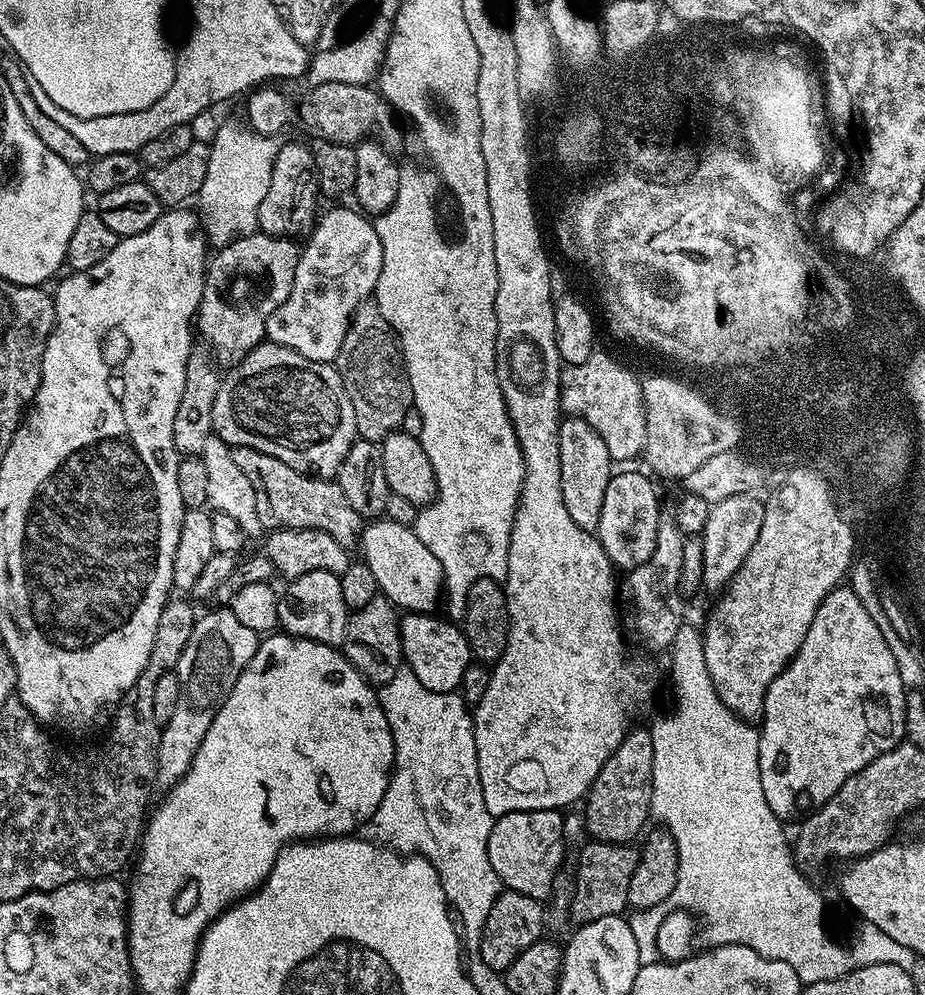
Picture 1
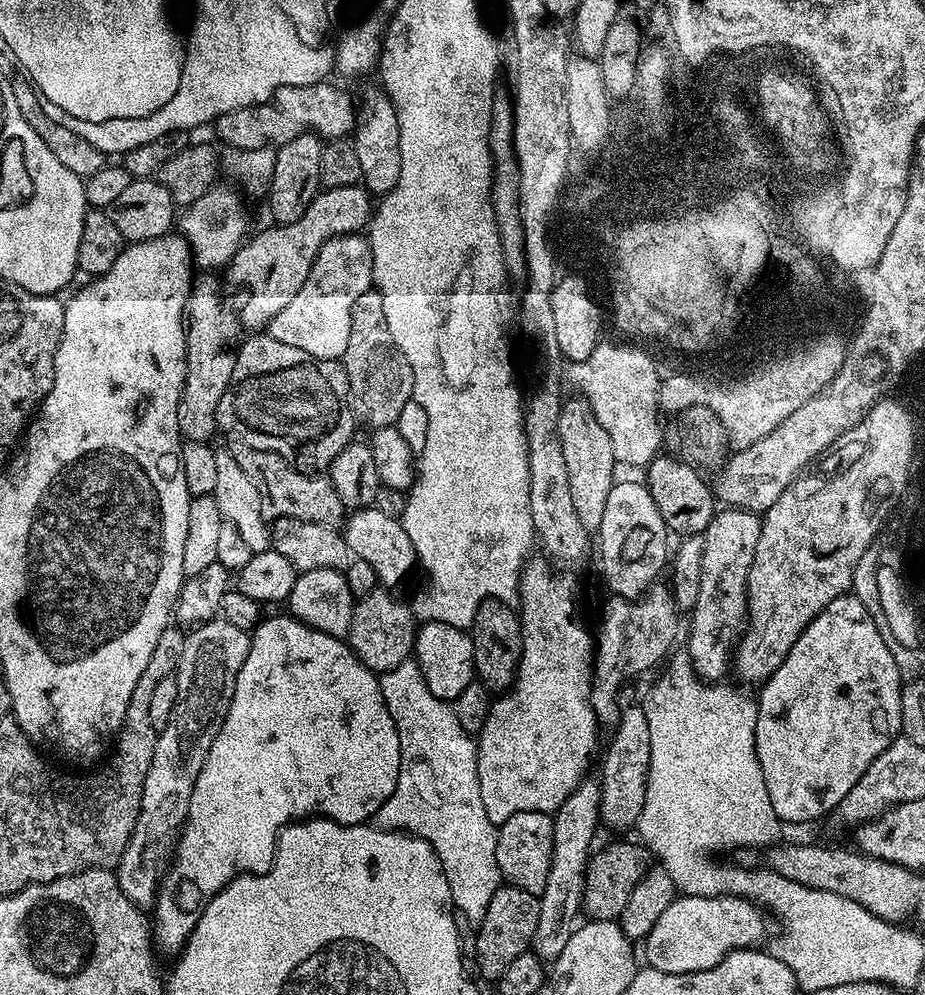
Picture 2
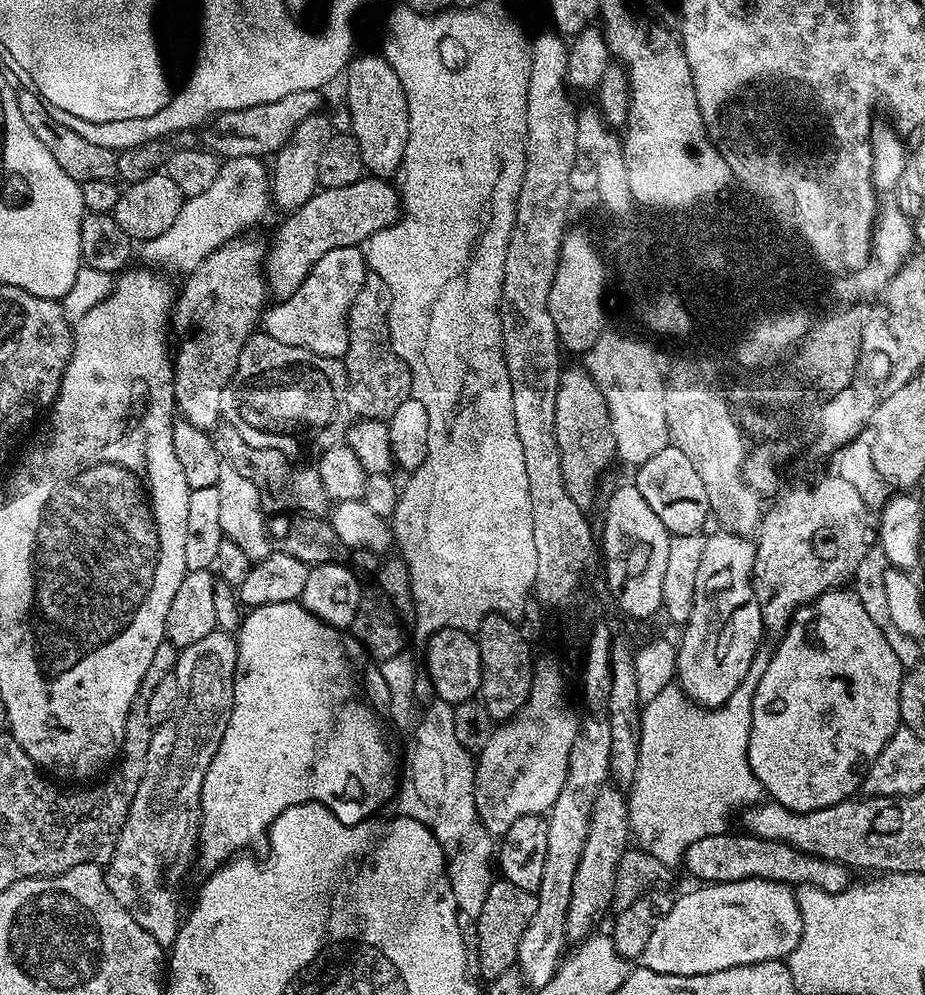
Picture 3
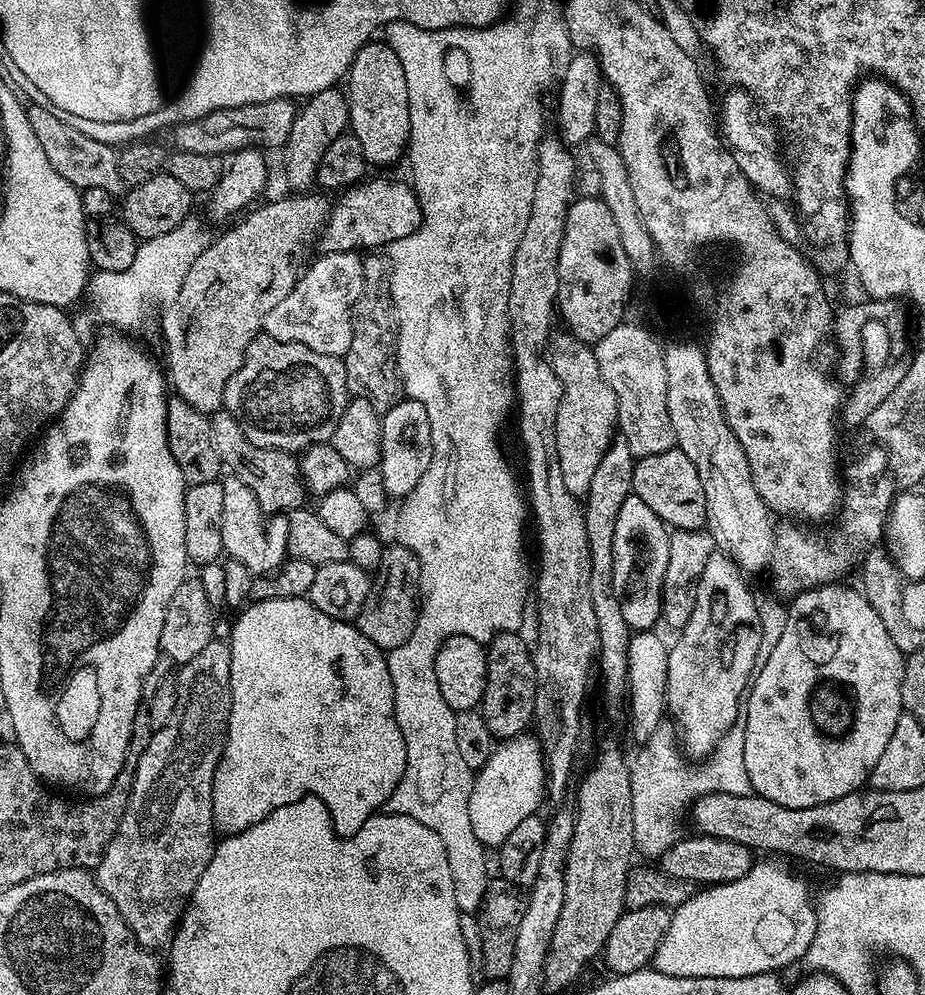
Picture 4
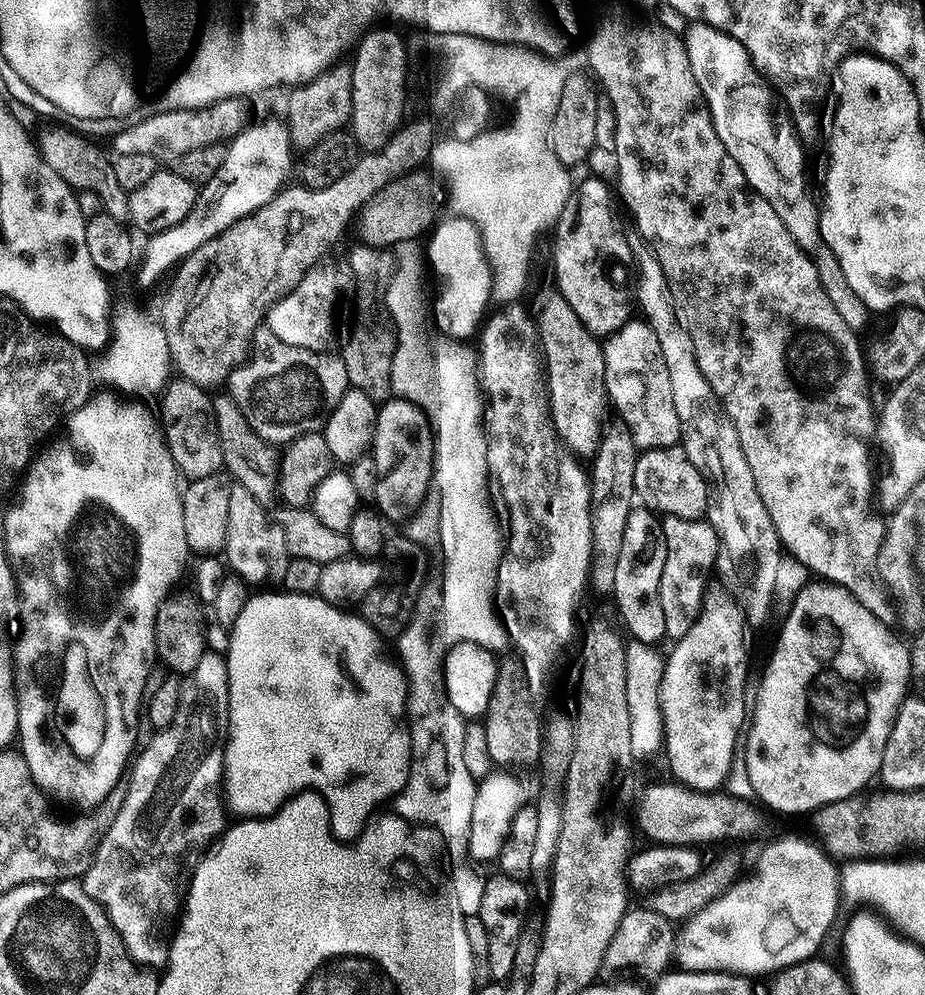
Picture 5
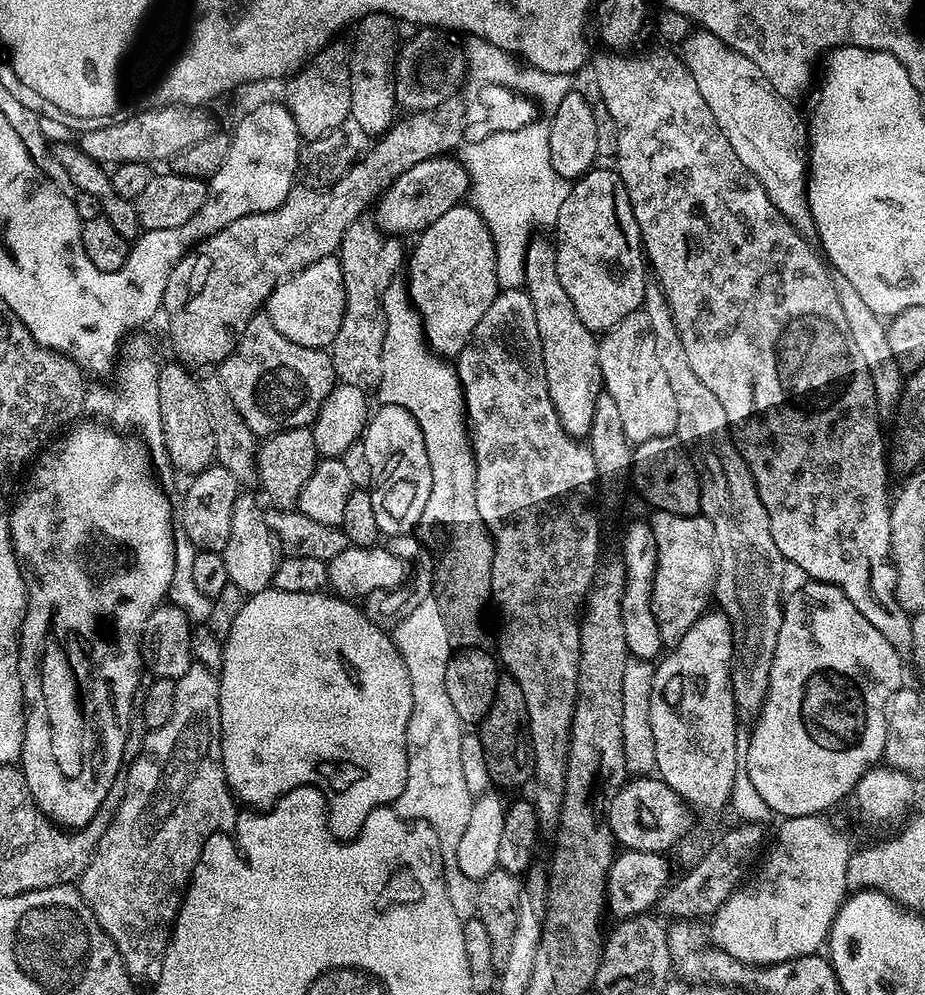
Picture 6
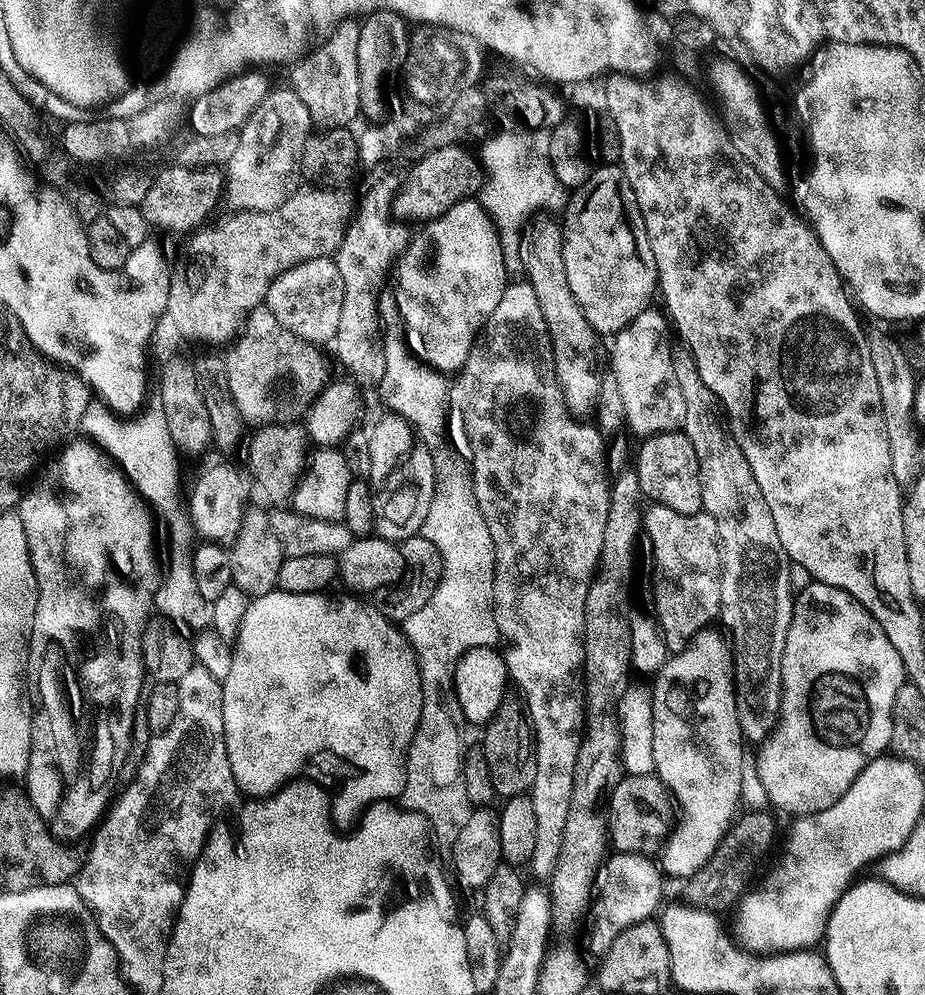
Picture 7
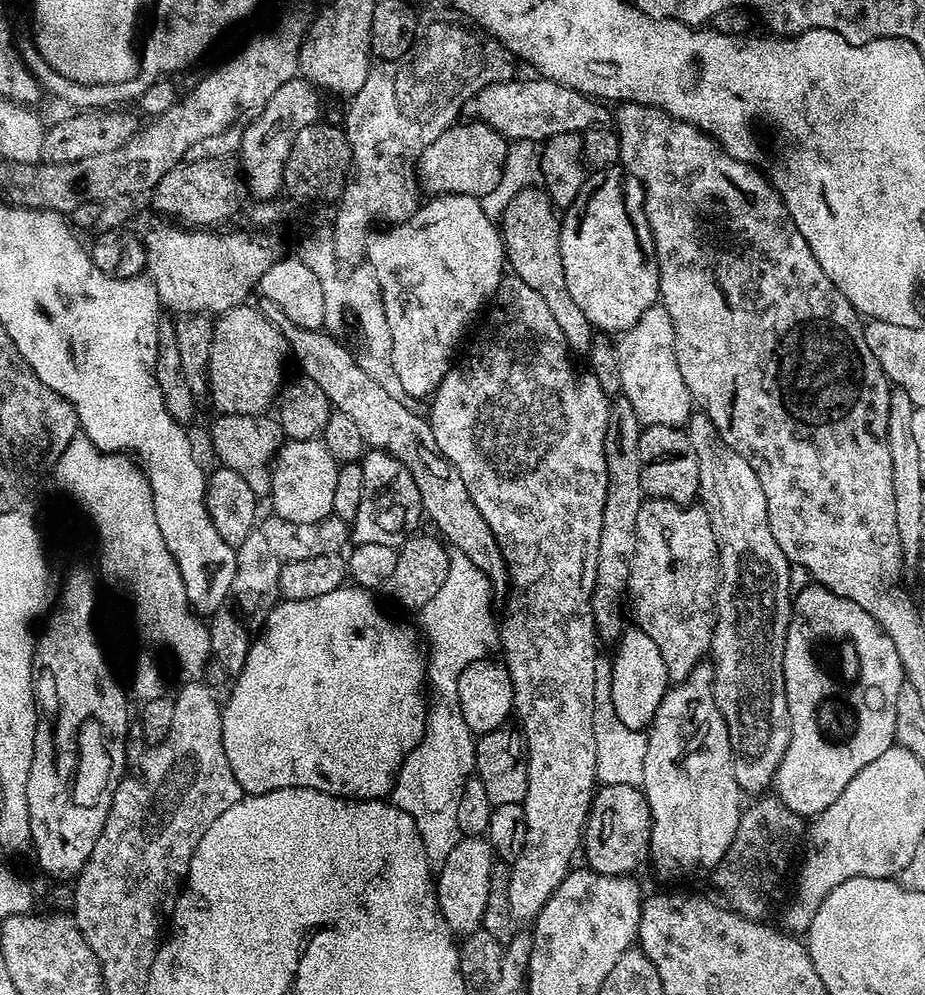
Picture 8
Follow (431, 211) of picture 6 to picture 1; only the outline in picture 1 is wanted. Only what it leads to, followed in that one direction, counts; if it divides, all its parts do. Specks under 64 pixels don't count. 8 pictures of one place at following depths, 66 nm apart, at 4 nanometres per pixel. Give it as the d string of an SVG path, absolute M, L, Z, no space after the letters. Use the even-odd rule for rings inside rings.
M257 231L253 236L238 238L234 242L223 245L220 252L211 257L204 273L204 293L200 299L198 313L198 332L205 336L217 365L235 366L241 364L265 339L266 322L282 302L290 294L296 277L296 267L300 261L301 245L295 239L287 236L267 236L265 232Z

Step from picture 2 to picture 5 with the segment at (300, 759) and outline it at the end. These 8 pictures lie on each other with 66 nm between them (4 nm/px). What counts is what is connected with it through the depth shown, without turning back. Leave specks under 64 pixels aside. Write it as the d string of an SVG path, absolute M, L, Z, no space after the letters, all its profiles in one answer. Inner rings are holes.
M264 592L261 596L249 595L237 620L230 625L228 637L228 734L224 745L224 774L222 777L222 799L227 811L236 818L259 818L276 812L291 796L298 792L319 792L328 803L328 815L332 821L332 834L341 842L359 838L365 824L373 819L379 804L391 801L406 786L412 765L412 743L408 737L406 699L408 682L404 670L395 659L384 657L384 644L379 632L375 632L363 616L353 614L343 607L326 602L318 594L304 595L300 592Z

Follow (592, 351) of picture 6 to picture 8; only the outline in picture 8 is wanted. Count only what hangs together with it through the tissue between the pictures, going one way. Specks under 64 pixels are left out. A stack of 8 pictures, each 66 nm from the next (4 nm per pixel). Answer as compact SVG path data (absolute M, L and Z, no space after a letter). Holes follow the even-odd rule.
M543 187L524 188L513 198L502 213L502 235L504 238L504 254L511 271L542 294L546 306L550 306L550 314L554 322L562 330L569 349L573 353L587 353L594 339L592 323L578 310L574 298L570 298L570 290L566 290L566 274L562 271L562 250L560 249L560 221L557 209Z

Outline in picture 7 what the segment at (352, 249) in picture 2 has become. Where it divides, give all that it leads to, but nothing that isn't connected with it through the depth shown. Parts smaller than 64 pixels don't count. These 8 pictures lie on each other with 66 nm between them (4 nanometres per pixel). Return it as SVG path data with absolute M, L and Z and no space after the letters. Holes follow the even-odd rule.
M319 256L302 262L274 278L266 297L266 307L281 326L290 330L290 334L307 344L323 346L327 340L329 343L336 339L343 297L344 287L335 259Z

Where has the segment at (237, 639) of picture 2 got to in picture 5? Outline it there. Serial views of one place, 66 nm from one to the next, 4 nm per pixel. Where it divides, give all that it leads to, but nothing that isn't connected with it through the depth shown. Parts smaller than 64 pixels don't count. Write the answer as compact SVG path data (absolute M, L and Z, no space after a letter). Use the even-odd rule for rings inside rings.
M208 650L198 666L194 666L194 670L187 672L180 681L174 722L170 722L168 728L159 729L156 737L144 749L139 749L127 777L126 802L122 802L118 818L114 818L110 830L106 830L90 870L86 870L82 877L86 894L104 907L104 913L110 918L114 930L118 930L132 959L152 970L160 970L167 965L168 923L172 919L173 923L181 915L188 885L192 882L192 871L204 853L220 839L220 833L226 827L226 805L222 799L221 784L227 734L228 662L221 653Z

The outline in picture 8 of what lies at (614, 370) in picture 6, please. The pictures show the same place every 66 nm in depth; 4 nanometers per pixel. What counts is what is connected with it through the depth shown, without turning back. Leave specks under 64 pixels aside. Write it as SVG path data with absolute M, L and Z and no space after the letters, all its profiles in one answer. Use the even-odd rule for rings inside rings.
M654 306L646 310L616 344L618 370L622 374L620 390L634 408L641 425L680 428L687 425L688 417L694 411L692 395L682 378L682 370L678 370L675 337L674 322L670 322L668 311L663 306Z

